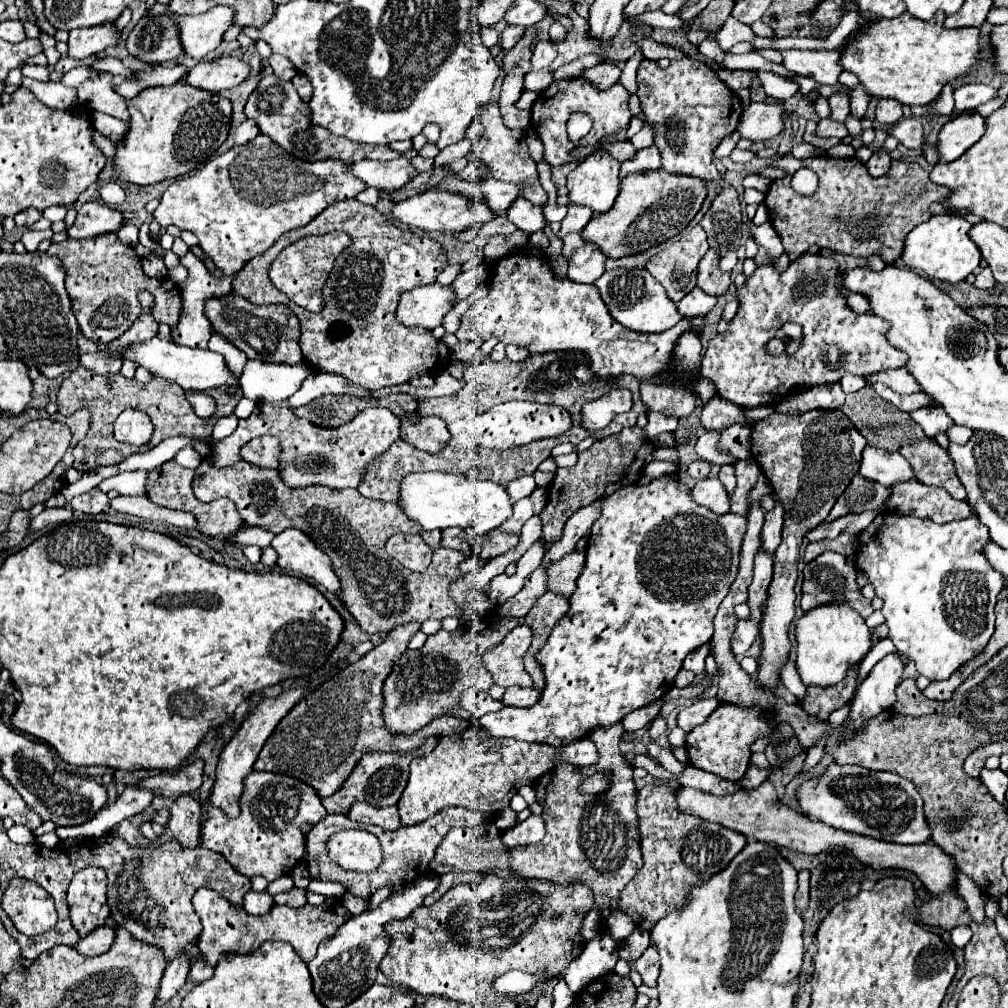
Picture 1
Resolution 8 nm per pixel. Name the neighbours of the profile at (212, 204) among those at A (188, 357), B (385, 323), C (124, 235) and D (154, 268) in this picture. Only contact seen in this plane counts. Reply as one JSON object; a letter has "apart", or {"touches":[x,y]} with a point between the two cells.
{"A":"apart","B":{"touches":[295,228]},"C":"apart","D":"apart"}

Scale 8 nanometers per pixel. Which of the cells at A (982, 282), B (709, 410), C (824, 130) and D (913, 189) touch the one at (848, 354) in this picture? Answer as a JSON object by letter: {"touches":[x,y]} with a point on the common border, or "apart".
{"A":"apart","B":{"touches":[731,401]},"C":"apart","D":{"touches":[802,253]}}

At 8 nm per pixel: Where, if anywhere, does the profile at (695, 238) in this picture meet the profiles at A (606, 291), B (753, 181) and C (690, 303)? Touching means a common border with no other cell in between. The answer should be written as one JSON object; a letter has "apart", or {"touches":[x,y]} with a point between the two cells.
{"A":{"touches":[660,284]},"B":"apart","C":{"touches":[686,294]}}

